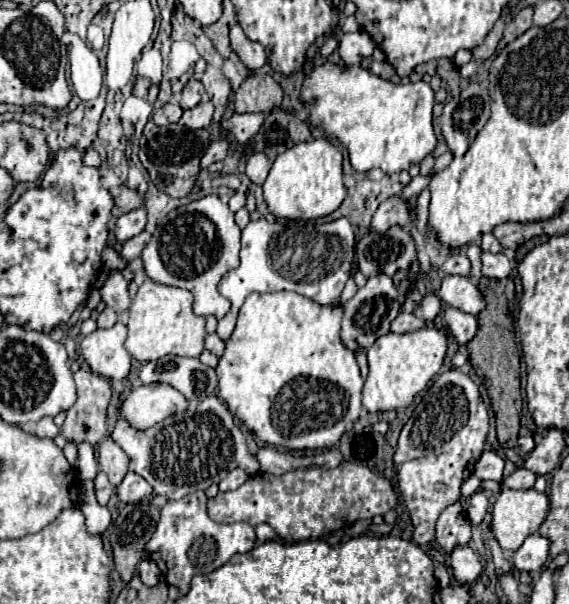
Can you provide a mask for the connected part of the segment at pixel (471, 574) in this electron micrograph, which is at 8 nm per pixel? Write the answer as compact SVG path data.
M470 547L456 549L456 553L450 555L450 567L460 585L472 585L482 575L482 563Z

